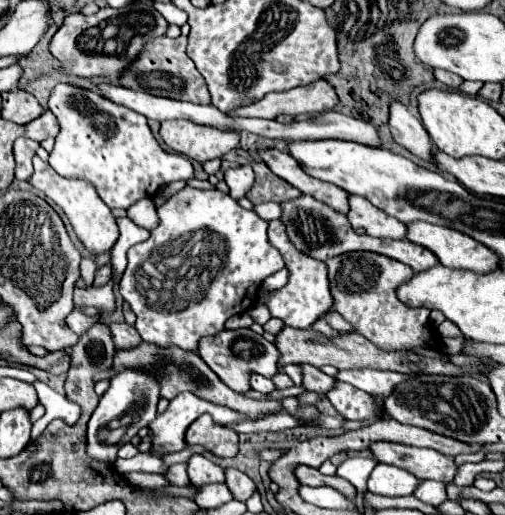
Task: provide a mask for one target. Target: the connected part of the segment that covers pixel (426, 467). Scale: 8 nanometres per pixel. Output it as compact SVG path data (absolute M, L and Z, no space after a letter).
M377 441L377 443L369 445L369 451L381 463L405 469L419 479L435 479L435 481L451 483L455 477L455 471L457 471L451 457L445 457L443 453L437 453L433 449Z

